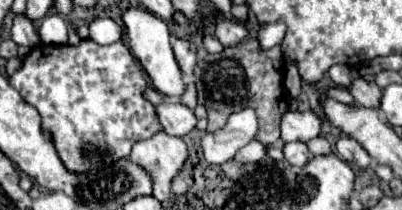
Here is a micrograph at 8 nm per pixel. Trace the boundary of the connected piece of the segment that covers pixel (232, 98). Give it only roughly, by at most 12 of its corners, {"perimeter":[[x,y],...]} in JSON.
{"perimeter":[[244,39],[198,61],[206,131],[252,107],[266,147],[288,111],[280,47]]}

